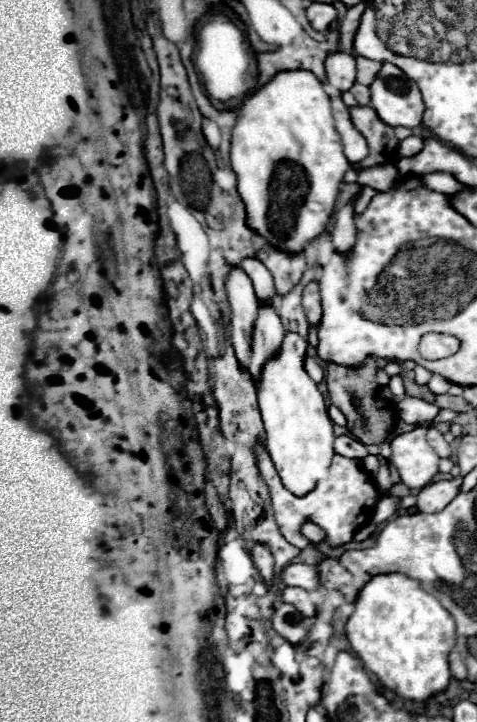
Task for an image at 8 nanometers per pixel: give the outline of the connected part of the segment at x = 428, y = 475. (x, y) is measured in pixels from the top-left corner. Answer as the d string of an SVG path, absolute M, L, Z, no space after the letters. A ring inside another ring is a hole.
M419 427L415 431L397 435L391 441L391 451L393 451L391 461L393 461L393 465L397 467L397 471L401 475L401 483L407 485L409 489L423 489L427 483L431 483L431 479L433 479L433 475L437 473L437 467L439 467L439 457L429 447L425 435L427 435L427 429L425 427Z

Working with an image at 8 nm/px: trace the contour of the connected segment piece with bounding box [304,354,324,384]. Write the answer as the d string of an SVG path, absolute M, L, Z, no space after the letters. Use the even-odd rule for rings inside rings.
M309 354L306 355L304 361L304 367L308 375L319 384L324 379L324 371L316 360Z

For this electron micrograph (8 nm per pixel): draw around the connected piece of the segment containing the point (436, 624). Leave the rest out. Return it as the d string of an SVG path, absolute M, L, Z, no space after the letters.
M401 573L375 575L359 591L345 633L367 671L397 695L425 701L447 689L451 679L447 657L455 647L455 621L417 579Z

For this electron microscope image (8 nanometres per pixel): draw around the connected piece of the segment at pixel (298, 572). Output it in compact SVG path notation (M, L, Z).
M291 563L283 571L283 583L301 587L305 591L313 591L319 585L319 569L315 565L303 565L303 563Z

